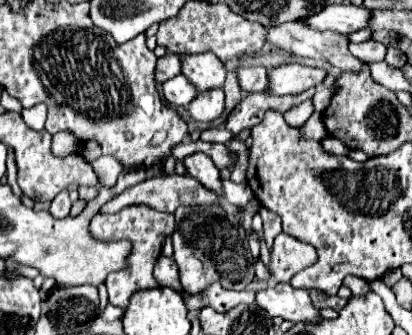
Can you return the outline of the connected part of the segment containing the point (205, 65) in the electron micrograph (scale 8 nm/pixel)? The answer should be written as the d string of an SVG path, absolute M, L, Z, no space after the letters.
M178 54L182 62L182 74L196 86L196 90L222 88L226 78L226 66L212 54Z

